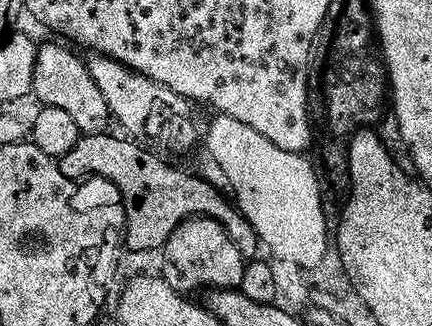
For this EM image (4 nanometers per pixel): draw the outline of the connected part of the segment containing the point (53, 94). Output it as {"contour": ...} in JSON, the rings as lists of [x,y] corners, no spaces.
{"contour":[[[49,43],[38,48],[32,90],[34,98],[37,97],[42,106],[67,111],[74,119],[80,134],[104,134],[110,128],[109,123],[111,124],[106,98],[100,92],[95,79],[91,77],[88,64],[69,51],[71,49],[68,46],[65,47]]]}

